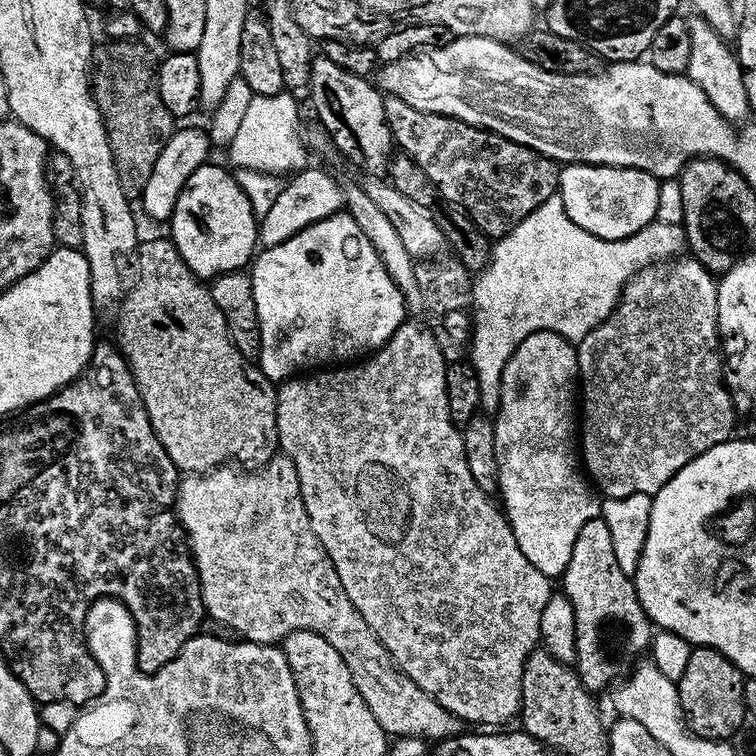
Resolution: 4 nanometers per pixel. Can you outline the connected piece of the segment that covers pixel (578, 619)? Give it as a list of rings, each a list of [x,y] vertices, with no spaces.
[[[603,518],[586,522],[586,526],[578,530],[562,583],[563,595],[567,596],[570,606],[574,606],[574,667],[585,688],[600,694],[611,680],[619,681],[629,671],[633,661],[640,658],[635,656],[649,651],[654,635],[654,625],[642,610],[642,602],[638,602],[633,577],[622,574],[618,567],[610,530]]]

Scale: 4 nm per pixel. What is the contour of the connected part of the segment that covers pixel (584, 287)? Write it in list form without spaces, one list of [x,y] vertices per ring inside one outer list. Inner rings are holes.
[[[559,194],[546,198],[538,210],[528,215],[515,233],[516,256],[520,260],[536,260],[533,264],[512,264],[511,235],[501,236],[492,244],[492,256],[487,266],[475,277],[472,290],[472,307],[474,309],[474,327],[470,345],[470,363],[478,374],[478,390],[480,391],[480,407],[485,413],[495,413],[500,404],[500,387],[502,386],[502,370],[514,354],[514,350],[530,334],[535,332],[557,332],[567,340],[578,342],[594,326],[598,326],[620,303],[624,287],[636,273],[643,268],[653,267],[679,257],[685,251],[686,241],[683,227],[676,224],[647,224],[642,230],[630,234],[621,240],[598,238],[582,226],[574,223],[566,214]],[[544,252],[548,255],[548,264],[540,259]]]

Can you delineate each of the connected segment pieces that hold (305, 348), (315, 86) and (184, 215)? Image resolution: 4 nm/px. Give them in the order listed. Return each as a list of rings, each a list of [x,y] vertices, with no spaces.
[[[344,210],[306,226],[278,246],[264,248],[251,261],[250,275],[254,306],[258,306],[258,326],[262,334],[258,363],[262,374],[266,374],[266,378],[273,382],[283,382],[301,370],[336,366],[361,354],[371,353],[383,346],[392,337],[394,330],[406,322],[403,295],[391,280],[369,238]]]
[[[316,54],[312,58],[309,90],[310,103],[312,102],[316,107],[316,116],[320,119],[321,126],[328,131],[333,146],[354,167],[361,168],[361,173],[383,173],[389,167],[394,155],[394,141],[392,131],[386,122],[381,89],[371,79],[350,74],[350,70],[342,70],[342,66],[334,66],[330,58]]]
[[[205,162],[190,174],[178,194],[170,221],[170,238],[178,254],[182,254],[182,262],[205,282],[227,272],[241,271],[258,248],[258,219],[243,186],[236,176],[212,163]]]

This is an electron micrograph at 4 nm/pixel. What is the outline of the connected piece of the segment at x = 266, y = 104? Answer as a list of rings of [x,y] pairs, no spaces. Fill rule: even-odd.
[[[287,91],[252,96],[228,147],[233,164],[246,172],[254,170],[274,175],[294,174],[307,167],[306,148],[298,130],[298,106],[298,100]]]

